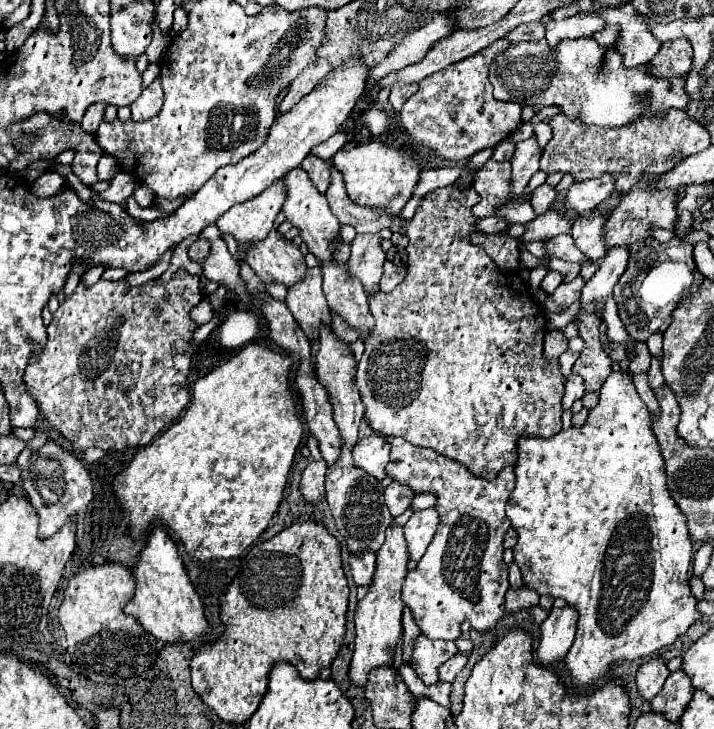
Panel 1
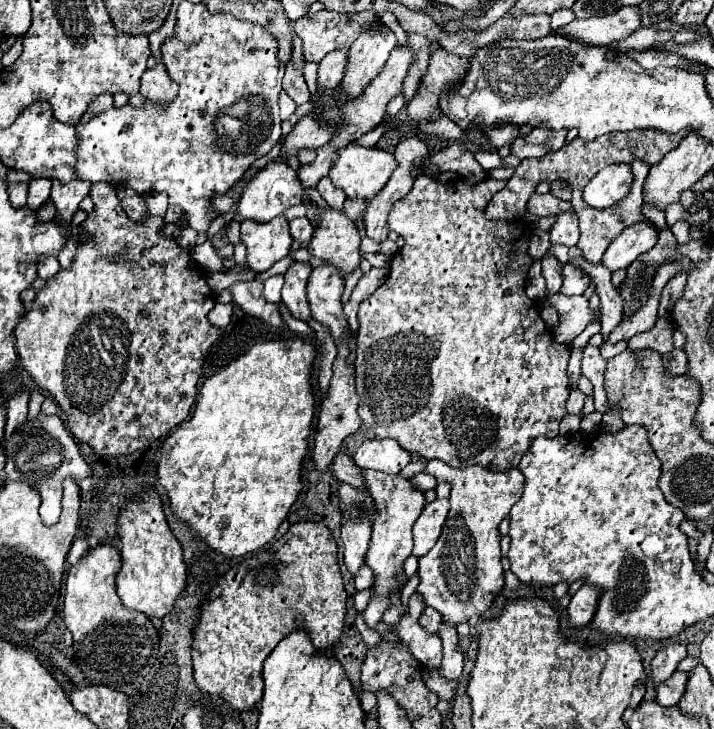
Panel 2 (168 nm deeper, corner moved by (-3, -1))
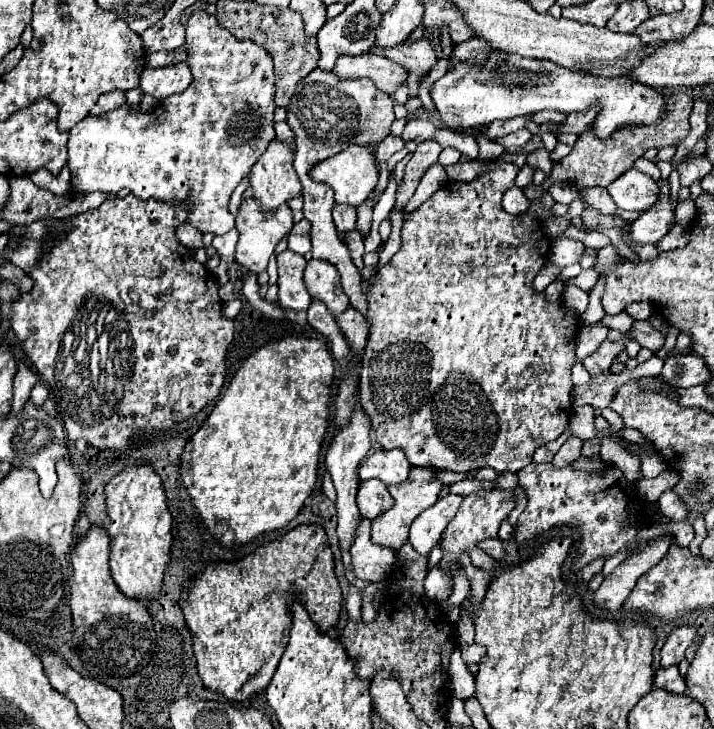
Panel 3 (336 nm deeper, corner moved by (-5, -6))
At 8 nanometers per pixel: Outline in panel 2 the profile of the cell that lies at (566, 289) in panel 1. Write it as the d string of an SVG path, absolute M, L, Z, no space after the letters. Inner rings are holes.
M571 261L563 265L563 287L561 287L563 295L581 295L589 287L589 283L591 279L581 267L577 267Z

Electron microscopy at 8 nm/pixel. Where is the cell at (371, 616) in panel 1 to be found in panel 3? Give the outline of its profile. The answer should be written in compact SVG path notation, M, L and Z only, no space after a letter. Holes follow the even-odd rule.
M415 466L411 468L409 478L405 482L387 486L389 494L393 498L393 506L371 522L371 542L391 548L393 552L399 552L399 548L407 542L407 532L409 532L411 522L415 520L415 516L419 516L423 510L427 510L429 506L433 506L437 502L441 486L443 484L433 476L433 468L415 468Z

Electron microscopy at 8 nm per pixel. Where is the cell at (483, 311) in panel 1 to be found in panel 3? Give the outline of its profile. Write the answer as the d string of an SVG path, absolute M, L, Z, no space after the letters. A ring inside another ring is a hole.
M495 164L483 176L471 182L449 182L437 190L429 200L425 200L417 210L407 214L401 230L401 250L371 278L373 286L369 290L369 342L363 354L363 370L359 380L359 404L363 412L371 418L371 428L381 448L399 448L407 454L411 466L429 466L433 470L451 470L451 472L469 472L473 468L491 466L497 472L519 472L523 466L533 462L537 448L559 438L569 426L569 412L565 406L571 406L571 368L575 364L575 336L577 336L577 316L563 306L563 302L547 304L543 294L533 292L531 282L537 272L547 262L551 248L549 238L545 236L541 222L533 220L529 214L507 214L501 206L503 194L515 184L519 166L515 164Z

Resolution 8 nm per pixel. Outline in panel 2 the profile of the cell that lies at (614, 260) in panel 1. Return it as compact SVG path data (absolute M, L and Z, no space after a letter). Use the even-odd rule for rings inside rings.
M641 221L625 227L609 245L603 257L603 265L609 271L629 267L641 253L649 251L657 243L657 229L651 221Z

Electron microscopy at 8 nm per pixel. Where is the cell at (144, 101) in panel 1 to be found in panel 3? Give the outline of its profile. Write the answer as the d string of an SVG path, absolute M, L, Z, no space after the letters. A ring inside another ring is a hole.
M183 62L163 68L145 68L141 74L141 90L151 94L155 100L165 100L171 94L179 94L187 90L191 82L191 70Z

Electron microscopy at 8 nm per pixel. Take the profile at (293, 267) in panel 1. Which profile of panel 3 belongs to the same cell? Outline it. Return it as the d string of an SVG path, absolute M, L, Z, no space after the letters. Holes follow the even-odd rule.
M255 198L251 200L243 200L239 206L239 214L237 214L237 226L239 230L239 242L237 242L237 252L235 252L235 260L239 264L243 264L247 270L251 270L253 274L259 274L267 268L267 262L271 258L271 254L275 252L275 246L281 242L283 236L287 236L293 228L293 218L291 218L291 208L287 204L279 206L279 210L273 216L267 216L261 212L259 202Z

